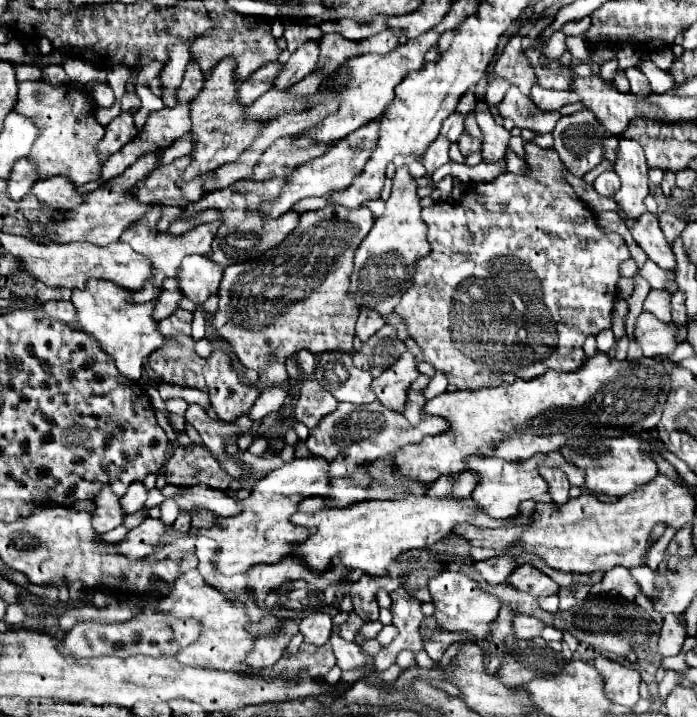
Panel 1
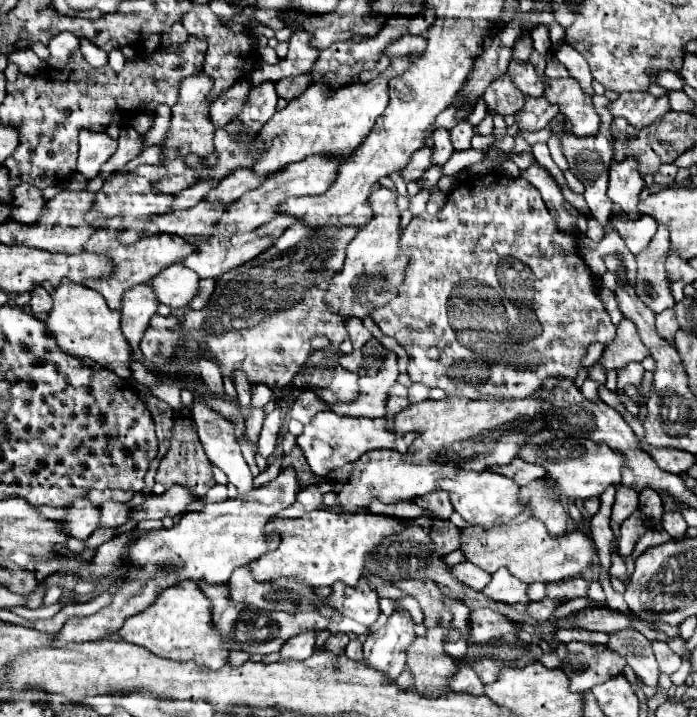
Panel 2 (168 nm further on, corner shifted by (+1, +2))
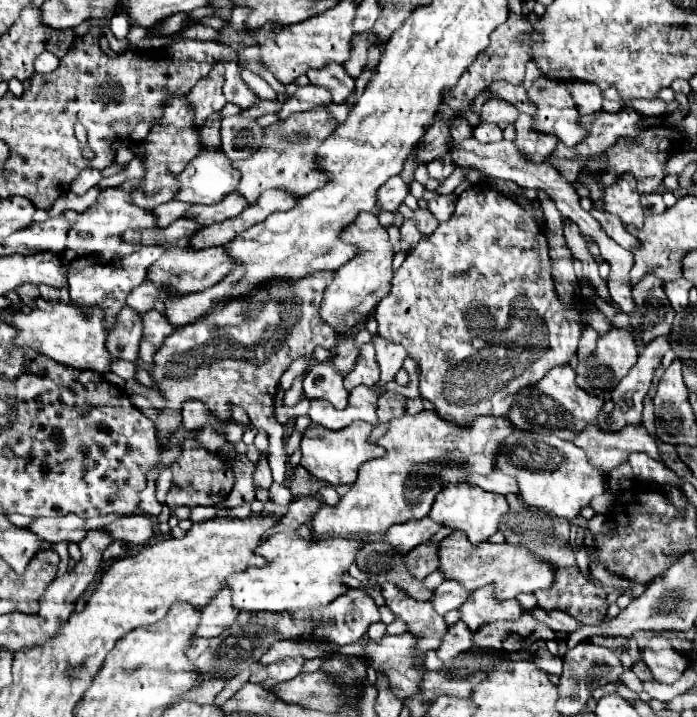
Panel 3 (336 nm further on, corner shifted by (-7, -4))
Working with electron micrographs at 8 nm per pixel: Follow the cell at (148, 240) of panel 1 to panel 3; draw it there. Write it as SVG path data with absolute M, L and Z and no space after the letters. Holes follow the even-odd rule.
M80 258L80 260L74 260L76 266L82 266L82 270L74 270L68 272L68 282L70 282L70 300L72 304L78 304L78 308L94 308L94 306L100 306L104 308L104 320L106 320L106 326L110 328L110 324L116 322L116 316L120 312L120 308L126 304L126 296L130 294L130 290L138 284L144 282L146 278L146 272L140 270L140 272L126 272L122 266L114 268L114 266L108 266L108 264L100 264L100 262L94 262L94 260L88 260L88 258Z

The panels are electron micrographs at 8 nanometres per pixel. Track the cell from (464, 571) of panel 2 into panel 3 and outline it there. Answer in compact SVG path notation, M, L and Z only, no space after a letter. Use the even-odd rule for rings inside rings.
M450 580L450 582L442 582L442 584L434 590L434 594L432 594L432 598L430 598L430 604L434 606L436 614L444 616L446 612L460 608L462 602L464 602L468 596L470 596L470 594L468 594L460 584L456 584L454 580Z

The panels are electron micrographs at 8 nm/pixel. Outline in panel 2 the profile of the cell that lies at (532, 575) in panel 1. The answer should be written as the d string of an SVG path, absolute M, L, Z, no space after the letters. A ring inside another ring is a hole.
M508 570L494 572L490 586L486 586L482 592L486 596L490 596L492 600L514 606L518 612L526 612L528 602L530 602L528 600L528 584L518 582L518 578L514 578Z

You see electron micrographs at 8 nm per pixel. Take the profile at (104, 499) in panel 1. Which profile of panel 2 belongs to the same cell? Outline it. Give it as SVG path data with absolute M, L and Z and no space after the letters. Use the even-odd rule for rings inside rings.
M78 498L72 502L70 514L68 518L64 518L64 522L66 530L70 530L70 536L86 540L92 536L94 530L100 528L100 506L94 506L90 498Z

